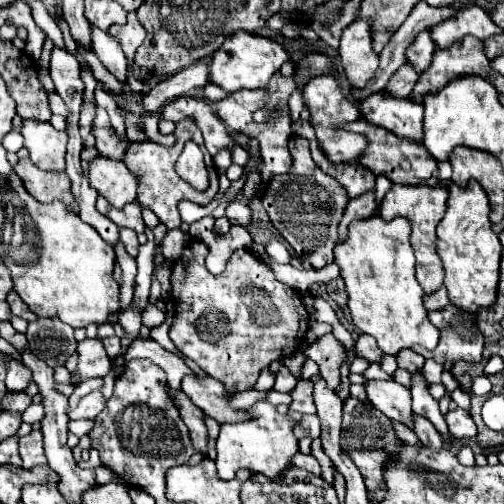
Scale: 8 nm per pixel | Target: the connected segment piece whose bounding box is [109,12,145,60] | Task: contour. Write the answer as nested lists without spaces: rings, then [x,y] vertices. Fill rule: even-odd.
[[[129,12],[129,14],[127,14],[127,24],[123,24],[123,26],[115,24],[115,26],[109,28],[109,32],[119,38],[121,48],[123,48],[127,60],[133,60],[135,50],[137,50],[137,48],[143,44],[143,40],[145,40],[145,28],[141,26],[141,22],[139,22],[139,18],[137,18],[137,12]]]

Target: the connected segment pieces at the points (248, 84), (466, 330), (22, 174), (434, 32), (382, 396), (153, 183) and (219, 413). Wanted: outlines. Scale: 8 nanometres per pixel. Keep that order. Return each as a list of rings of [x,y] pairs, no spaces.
[[[235,32],[227,42],[213,54],[211,64],[211,82],[219,84],[227,92],[237,92],[243,88],[267,88],[271,76],[279,72],[279,68],[291,58],[291,54],[273,38],[261,34]]]
[[[457,306],[445,310],[429,312],[429,320],[441,330],[441,340],[433,352],[421,352],[421,346],[415,346],[415,352],[423,358],[435,358],[437,362],[479,362],[483,350],[483,334],[477,328],[477,316],[465,312]]]
[[[23,158],[15,166],[17,176],[27,186],[29,194],[39,202],[53,202],[55,198],[61,200],[69,210],[77,212],[79,206],[71,194],[71,180],[65,172],[43,172],[39,170],[29,158]]]
[[[467,6],[467,10],[459,10],[455,18],[449,18],[439,26],[431,26],[429,30],[431,38],[437,42],[437,48],[447,48],[457,40],[463,40],[467,34],[477,36],[479,40],[487,40],[501,32],[491,16],[479,6]]]
[[[369,380],[365,382],[367,400],[383,412],[391,420],[399,420],[403,424],[411,424],[411,392],[409,388],[393,382],[393,380]]]
[[[183,118],[177,122],[177,128],[175,128],[175,138],[177,142],[169,148],[165,148],[163,144],[157,144],[153,140],[139,140],[139,142],[133,142],[125,154],[125,166],[127,170],[131,170],[135,176],[137,176],[137,200],[151,208],[159,220],[167,226],[167,228],[179,228],[181,226],[181,218],[179,218],[179,212],[177,212],[177,205],[182,200],[191,200],[199,206],[207,206],[215,194],[217,194],[217,188],[219,188],[219,180],[217,180],[217,170],[213,166],[213,160],[207,149],[202,145],[202,152],[204,153],[204,162],[209,170],[209,186],[205,190],[195,190],[189,182],[185,182],[183,178],[180,178],[175,171],[175,163],[177,160],[177,152],[183,148],[183,144],[189,140],[189,130],[191,130],[191,120],[193,118]]]
[[[187,374],[181,382],[181,392],[217,422],[239,422],[239,418],[247,418],[243,410],[235,410],[227,404],[229,394],[223,390],[223,384],[207,374]]]

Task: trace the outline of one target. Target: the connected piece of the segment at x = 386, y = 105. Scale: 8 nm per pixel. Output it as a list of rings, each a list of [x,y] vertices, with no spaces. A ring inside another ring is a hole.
[[[375,92],[357,100],[361,116],[375,126],[383,126],[401,138],[423,140],[423,106],[411,98],[395,98],[387,92]]]

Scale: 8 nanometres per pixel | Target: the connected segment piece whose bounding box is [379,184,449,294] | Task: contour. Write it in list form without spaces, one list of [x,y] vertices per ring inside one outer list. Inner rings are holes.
[[[393,184],[391,190],[385,194],[385,198],[381,202],[381,208],[379,208],[379,214],[381,214],[383,220],[391,220],[395,216],[405,216],[405,218],[411,220],[411,246],[413,246],[413,252],[417,256],[415,274],[417,274],[417,280],[419,280],[421,288],[425,290],[425,294],[435,292],[443,284],[443,276],[445,276],[443,262],[439,260],[439,254],[437,254],[435,228],[439,224],[439,218],[443,216],[447,196],[449,196],[449,192],[443,186],[429,188],[429,186],[399,186],[399,184]]]

